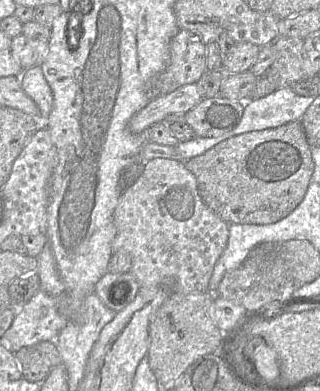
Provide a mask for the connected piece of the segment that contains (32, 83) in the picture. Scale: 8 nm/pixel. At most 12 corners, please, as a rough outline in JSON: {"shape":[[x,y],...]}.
{"shape":[[41,67],[20,74],[24,92],[42,118],[53,105],[53,93]]}

